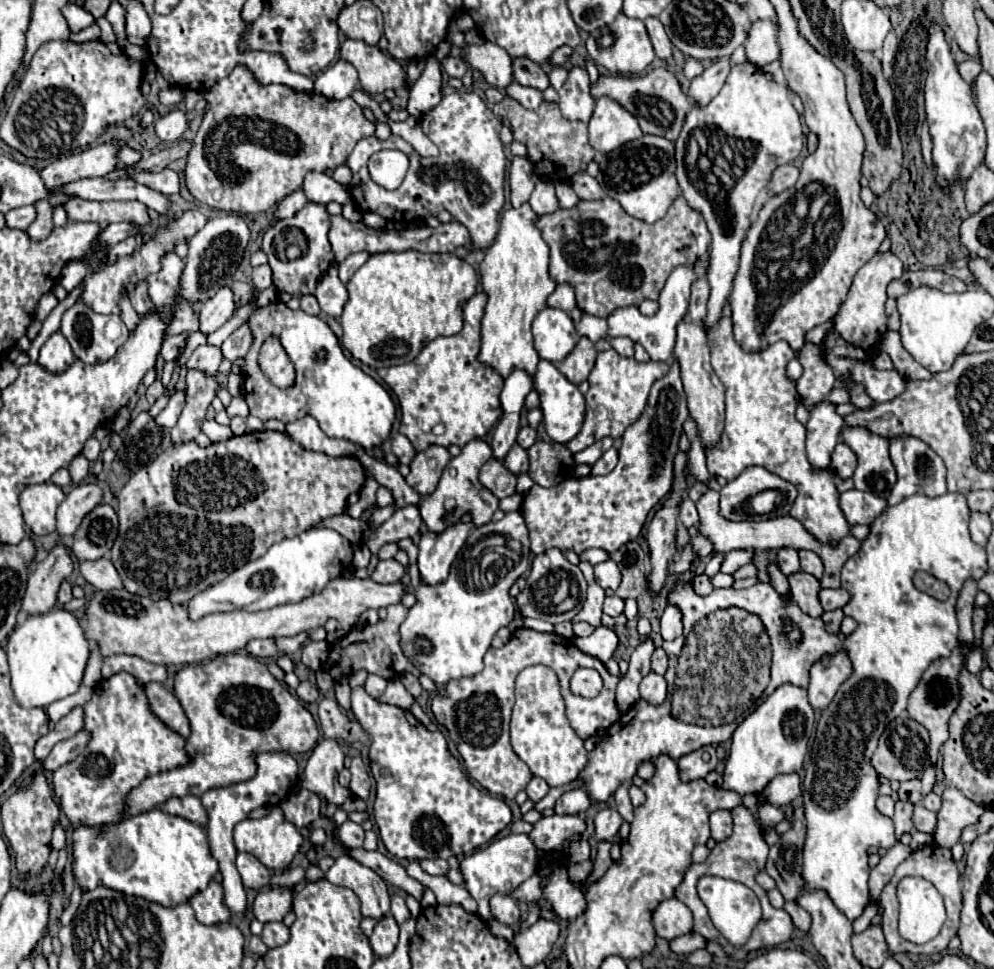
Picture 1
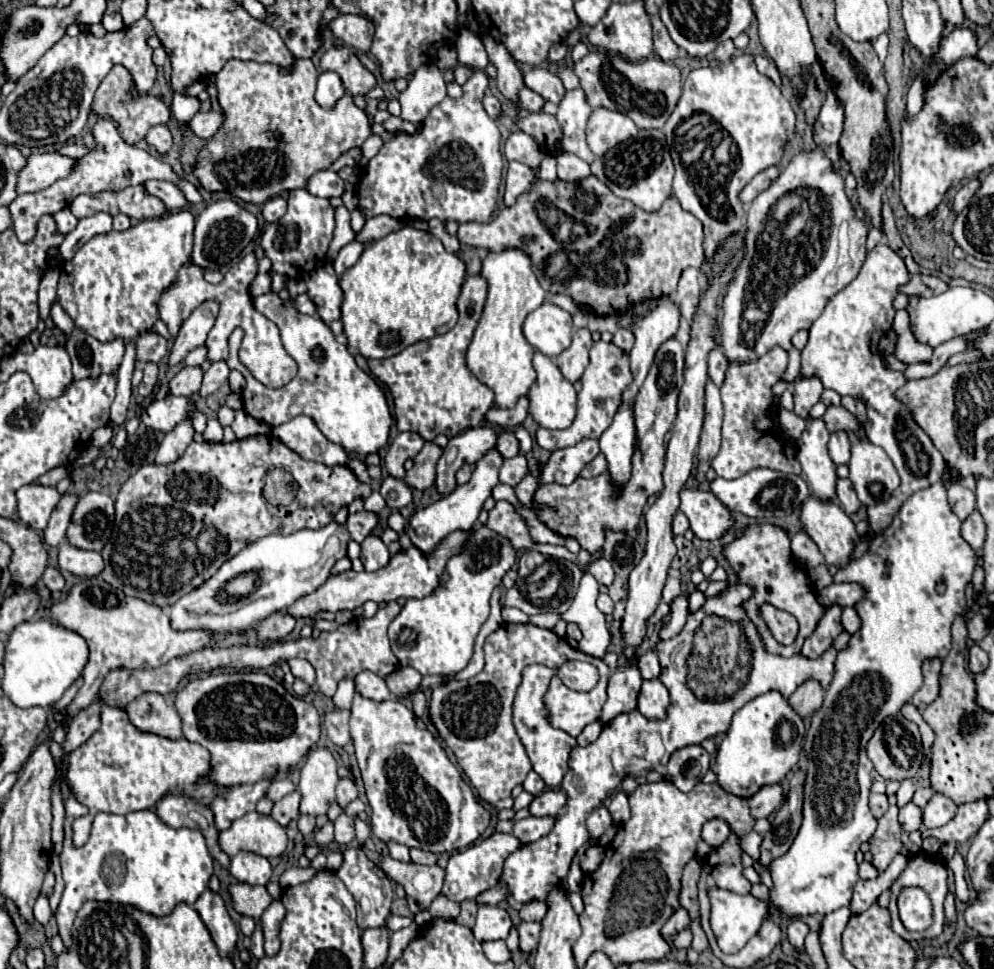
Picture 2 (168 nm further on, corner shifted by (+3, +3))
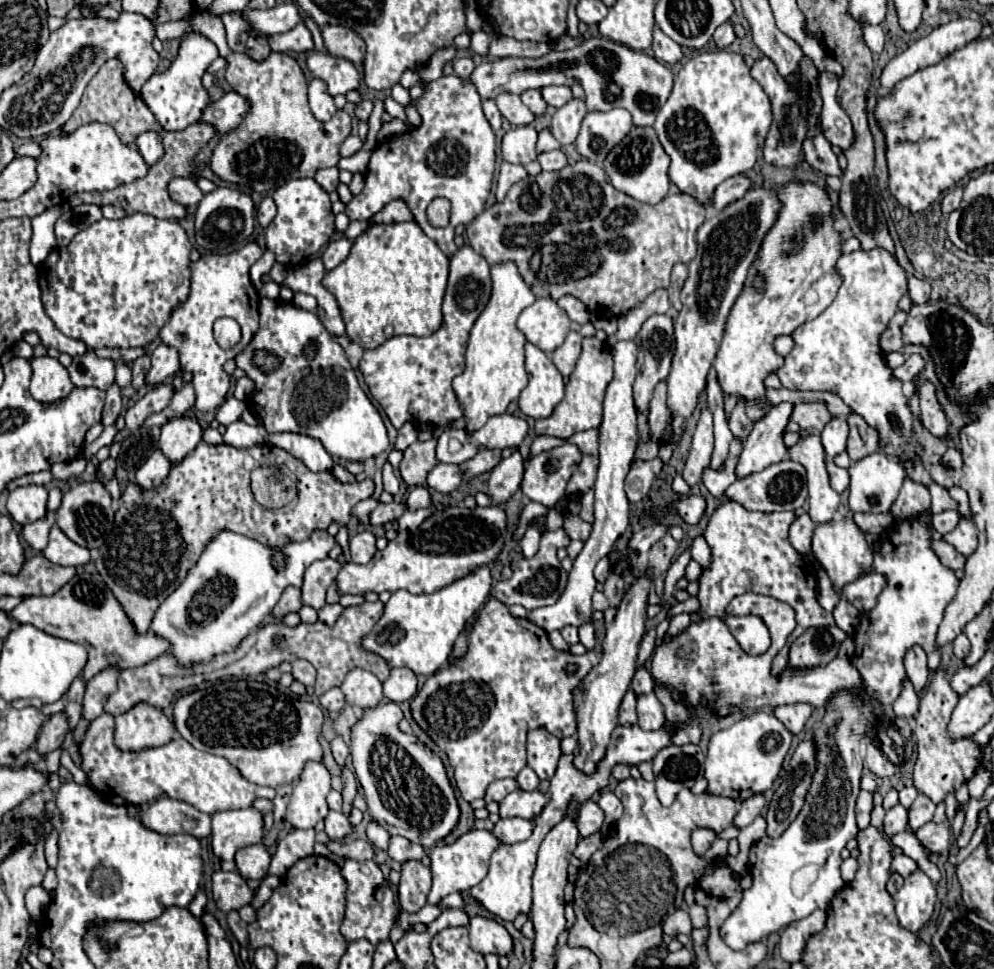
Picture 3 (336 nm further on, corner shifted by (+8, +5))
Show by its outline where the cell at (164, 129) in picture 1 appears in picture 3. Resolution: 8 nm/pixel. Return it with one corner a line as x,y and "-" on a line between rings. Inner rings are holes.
147,131
137,137
137,147
147,165
153,165
157,159
163,157
163,139
155,131

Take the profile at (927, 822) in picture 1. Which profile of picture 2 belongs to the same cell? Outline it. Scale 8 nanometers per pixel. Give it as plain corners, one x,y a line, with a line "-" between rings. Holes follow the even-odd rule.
908,803
908,805
904,805
902,809
900,809
900,813
898,813
898,821
900,821
900,827
904,829
904,831
916,831
916,829
920,829
920,825
922,825
922,809
920,807
916,807
914,803

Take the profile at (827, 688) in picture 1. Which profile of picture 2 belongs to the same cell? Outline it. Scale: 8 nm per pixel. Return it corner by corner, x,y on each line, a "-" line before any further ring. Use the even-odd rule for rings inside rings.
814,679
802,683
788,699
790,707
802,717
810,717
812,713
816,713
820,707
822,707
822,701
824,701
824,691
820,687
820,683
816,683

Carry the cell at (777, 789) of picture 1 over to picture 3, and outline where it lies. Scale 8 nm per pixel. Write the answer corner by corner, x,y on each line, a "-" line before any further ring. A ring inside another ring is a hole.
753,795
753,797
745,799
745,801
743,801
743,807
741,807
741,811
735,815
735,821
733,821
733,823
735,823
739,829
743,829
743,827
749,825
757,815
761,815
763,807
765,807
765,797
763,797
763,795

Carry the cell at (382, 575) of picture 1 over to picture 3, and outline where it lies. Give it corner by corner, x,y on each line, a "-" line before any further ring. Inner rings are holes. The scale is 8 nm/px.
361,531
349,539
351,545
351,561
353,563
369,563
371,557
377,553
375,535
371,531

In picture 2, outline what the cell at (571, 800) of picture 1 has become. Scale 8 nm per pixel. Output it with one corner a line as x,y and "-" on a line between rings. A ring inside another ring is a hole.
544,791
532,799
528,811
534,817
556,817
566,803
564,791

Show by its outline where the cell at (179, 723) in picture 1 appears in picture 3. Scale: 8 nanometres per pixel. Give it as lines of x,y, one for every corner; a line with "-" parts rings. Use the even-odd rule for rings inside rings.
137,703
133,709
115,717
115,743
123,751
159,747
173,739
173,721
153,705

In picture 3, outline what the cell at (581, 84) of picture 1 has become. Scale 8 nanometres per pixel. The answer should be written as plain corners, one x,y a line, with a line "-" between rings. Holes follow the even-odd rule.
571,99
567,105
563,105
555,111
553,121
551,121
551,133
555,135
555,139
561,145
575,143
575,137
579,133
585,113
587,113
587,109
585,109
583,99

